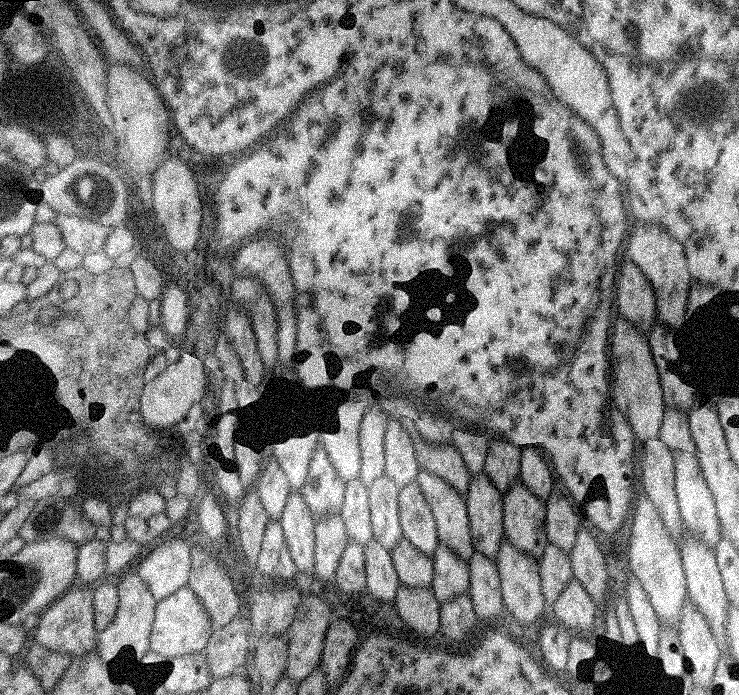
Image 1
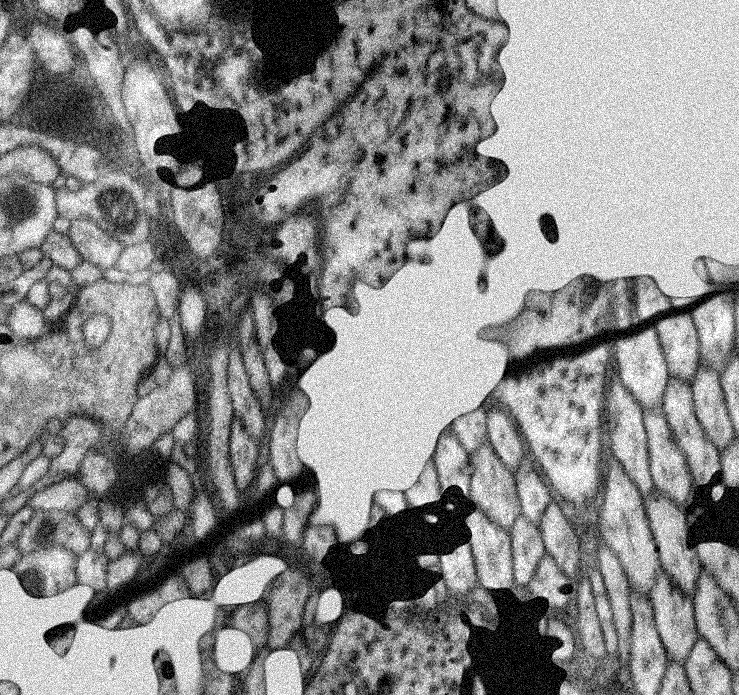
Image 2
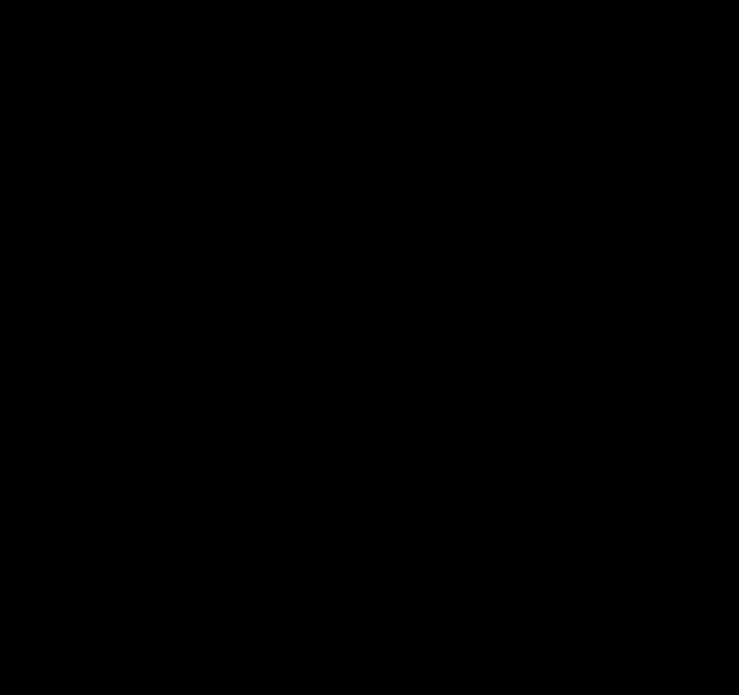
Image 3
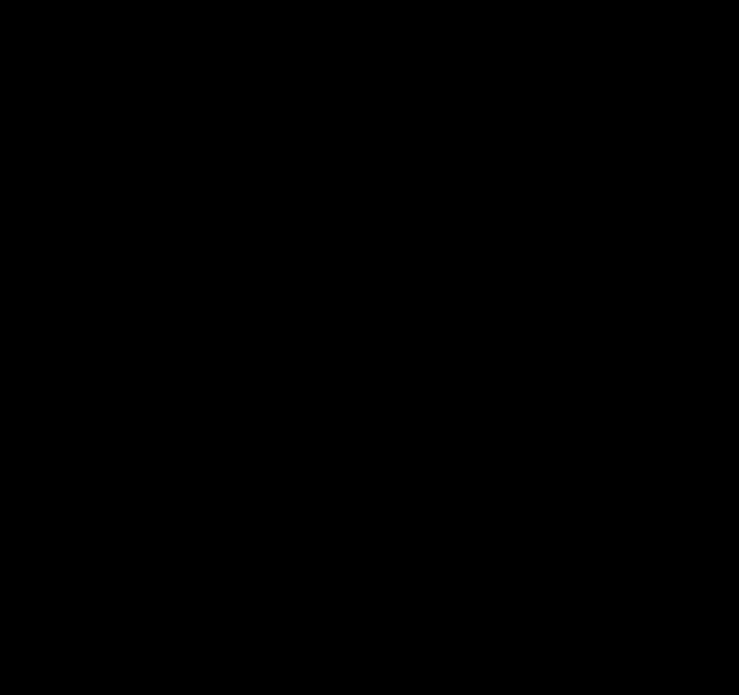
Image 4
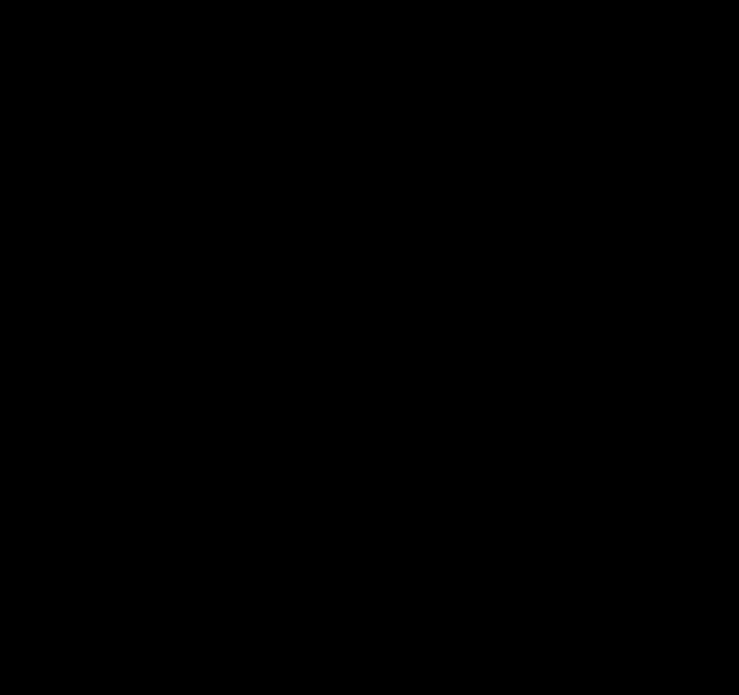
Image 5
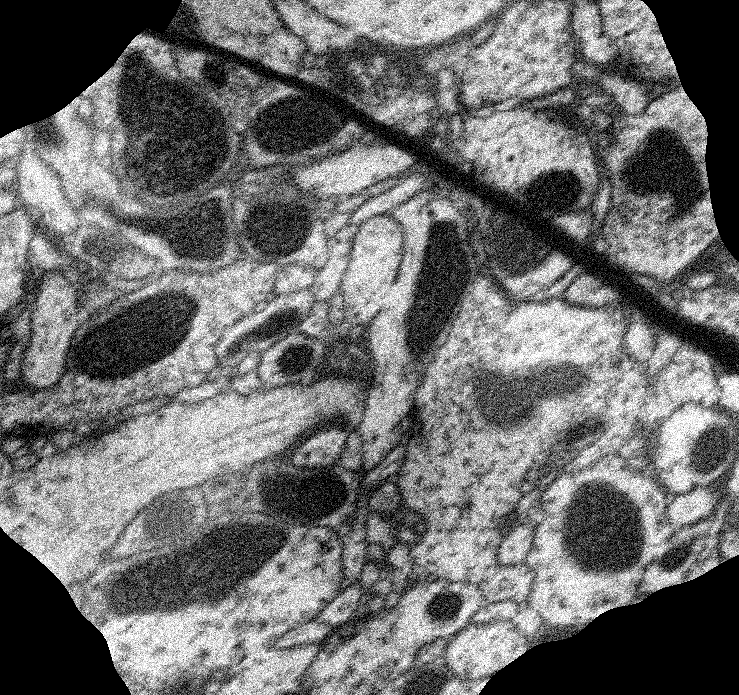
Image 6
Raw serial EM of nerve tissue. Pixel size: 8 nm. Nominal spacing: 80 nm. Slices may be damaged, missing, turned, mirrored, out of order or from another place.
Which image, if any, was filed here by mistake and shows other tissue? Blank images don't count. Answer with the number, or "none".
6

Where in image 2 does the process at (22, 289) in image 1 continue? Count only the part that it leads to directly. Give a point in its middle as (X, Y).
(24, 321)

